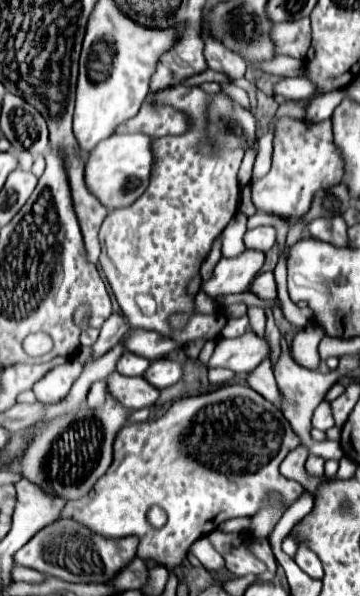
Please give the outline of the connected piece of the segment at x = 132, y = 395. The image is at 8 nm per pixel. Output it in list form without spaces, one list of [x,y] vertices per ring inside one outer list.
[[[115,371],[105,381],[109,395],[125,409],[143,409],[159,399],[159,389],[149,385],[143,377],[123,377]]]

